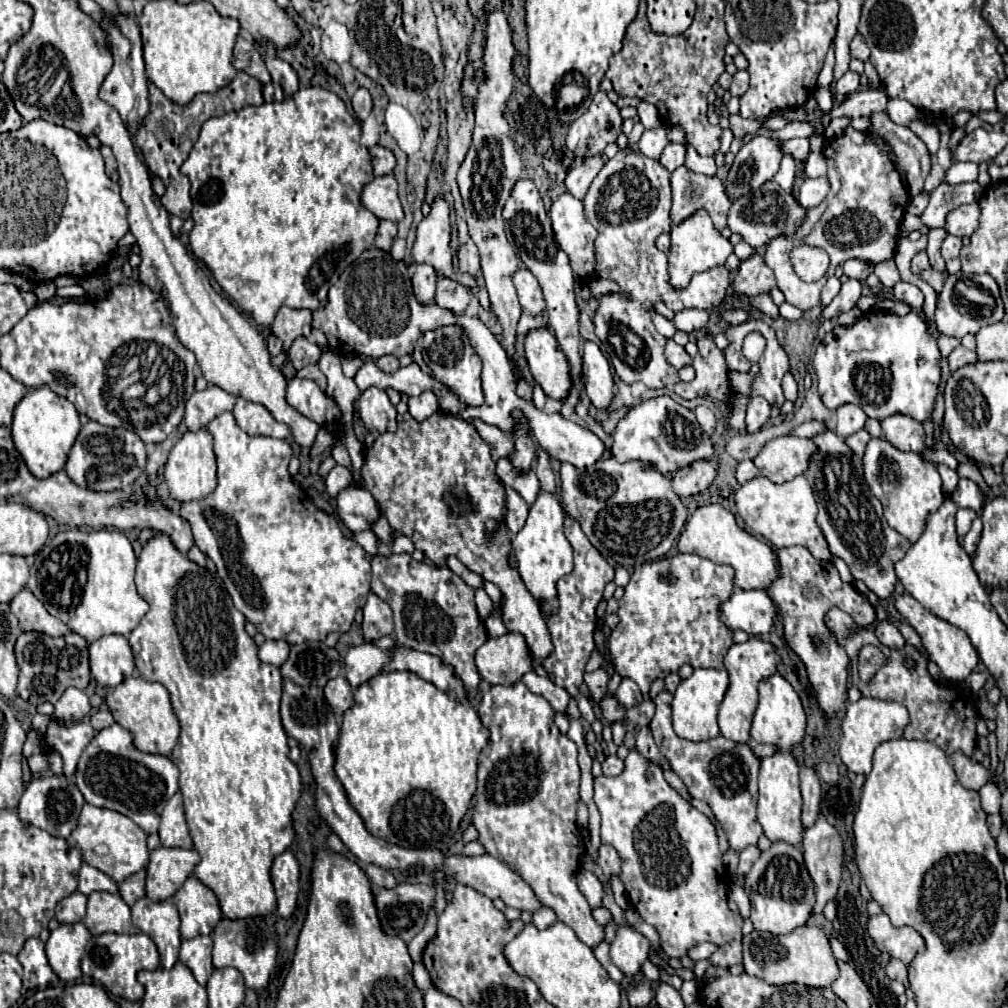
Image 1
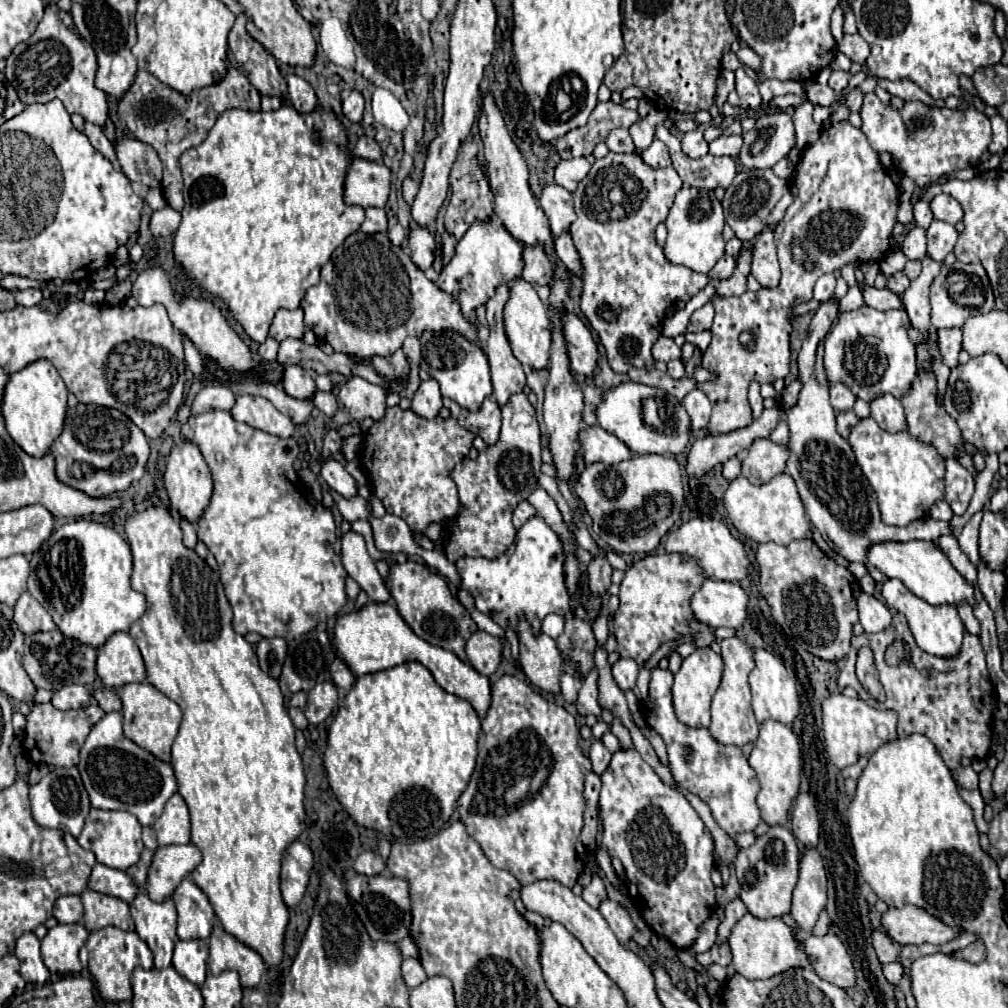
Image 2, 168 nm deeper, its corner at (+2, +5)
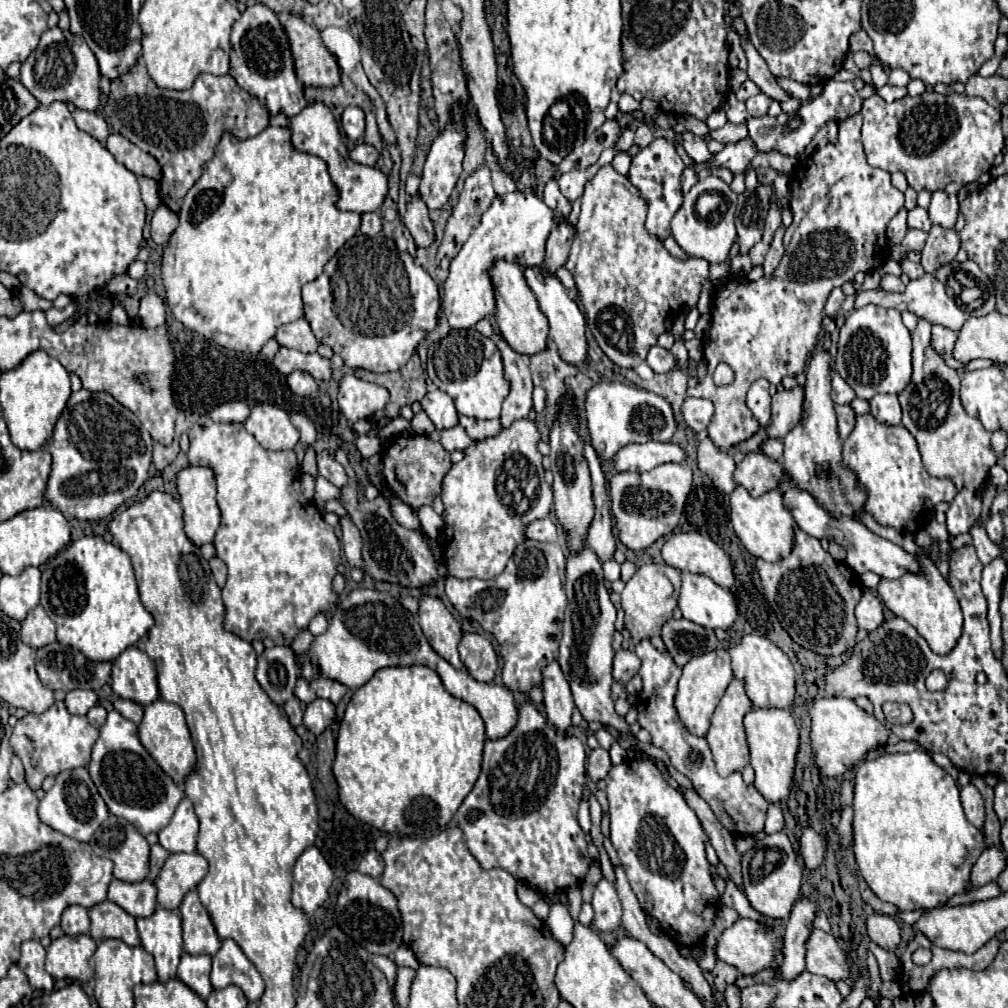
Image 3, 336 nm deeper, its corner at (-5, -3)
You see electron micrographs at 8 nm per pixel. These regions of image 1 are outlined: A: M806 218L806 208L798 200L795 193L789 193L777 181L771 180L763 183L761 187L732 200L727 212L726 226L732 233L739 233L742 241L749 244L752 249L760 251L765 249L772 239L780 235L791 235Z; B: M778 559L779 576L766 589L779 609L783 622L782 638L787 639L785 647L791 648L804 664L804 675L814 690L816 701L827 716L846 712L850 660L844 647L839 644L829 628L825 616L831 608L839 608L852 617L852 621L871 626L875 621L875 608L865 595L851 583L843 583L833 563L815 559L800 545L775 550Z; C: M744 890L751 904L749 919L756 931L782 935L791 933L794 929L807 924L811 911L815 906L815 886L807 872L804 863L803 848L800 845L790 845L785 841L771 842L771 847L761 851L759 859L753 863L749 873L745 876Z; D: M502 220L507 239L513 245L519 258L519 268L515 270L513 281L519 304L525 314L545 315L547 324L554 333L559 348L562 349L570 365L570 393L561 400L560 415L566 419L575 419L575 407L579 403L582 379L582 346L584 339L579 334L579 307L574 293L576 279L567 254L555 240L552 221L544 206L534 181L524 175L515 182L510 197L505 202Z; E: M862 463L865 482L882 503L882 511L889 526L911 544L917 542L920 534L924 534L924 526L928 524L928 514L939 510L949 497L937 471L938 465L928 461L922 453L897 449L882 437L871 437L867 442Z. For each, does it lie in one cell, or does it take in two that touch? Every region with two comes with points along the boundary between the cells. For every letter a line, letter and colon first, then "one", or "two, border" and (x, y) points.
A: one
B: one
C: one
D: two, border (521, 265), (523, 264), (526, 267), (542, 288), (545, 314)
E: one

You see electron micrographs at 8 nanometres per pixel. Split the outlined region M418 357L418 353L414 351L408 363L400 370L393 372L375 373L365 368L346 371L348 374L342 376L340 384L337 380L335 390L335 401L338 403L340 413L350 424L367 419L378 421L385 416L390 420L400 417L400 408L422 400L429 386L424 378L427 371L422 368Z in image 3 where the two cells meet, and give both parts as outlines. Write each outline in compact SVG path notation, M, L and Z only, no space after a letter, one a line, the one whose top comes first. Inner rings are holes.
M414 351L408 363L398 371L375 373L365 368L352 370L354 376L384 386L389 393L389 401L385 408L369 416L369 420L378 421L385 416L394 420L400 417L400 408L412 405L422 400L426 395L429 383L426 384L424 375L427 371L422 368L418 353Z
M346 371L348 374L342 376L342 380L337 380L335 390L335 401L338 403L339 411L350 424L356 423L358 420L367 420L369 416L379 412L385 408L386 403L389 401L389 393L384 386L365 382L353 375L352 371Z

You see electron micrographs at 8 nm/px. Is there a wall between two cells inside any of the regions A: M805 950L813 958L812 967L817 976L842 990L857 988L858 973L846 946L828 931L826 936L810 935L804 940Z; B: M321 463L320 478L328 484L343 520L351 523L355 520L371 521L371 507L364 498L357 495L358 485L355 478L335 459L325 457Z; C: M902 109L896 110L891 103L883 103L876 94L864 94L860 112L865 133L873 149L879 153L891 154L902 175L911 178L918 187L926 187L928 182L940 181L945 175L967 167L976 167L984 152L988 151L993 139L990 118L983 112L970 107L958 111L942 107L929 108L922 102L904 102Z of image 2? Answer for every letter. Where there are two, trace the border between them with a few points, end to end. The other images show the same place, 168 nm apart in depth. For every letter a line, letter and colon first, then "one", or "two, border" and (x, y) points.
A: one
B: two, border (330, 491), (333, 490), (346, 499), (357, 495)
C: one

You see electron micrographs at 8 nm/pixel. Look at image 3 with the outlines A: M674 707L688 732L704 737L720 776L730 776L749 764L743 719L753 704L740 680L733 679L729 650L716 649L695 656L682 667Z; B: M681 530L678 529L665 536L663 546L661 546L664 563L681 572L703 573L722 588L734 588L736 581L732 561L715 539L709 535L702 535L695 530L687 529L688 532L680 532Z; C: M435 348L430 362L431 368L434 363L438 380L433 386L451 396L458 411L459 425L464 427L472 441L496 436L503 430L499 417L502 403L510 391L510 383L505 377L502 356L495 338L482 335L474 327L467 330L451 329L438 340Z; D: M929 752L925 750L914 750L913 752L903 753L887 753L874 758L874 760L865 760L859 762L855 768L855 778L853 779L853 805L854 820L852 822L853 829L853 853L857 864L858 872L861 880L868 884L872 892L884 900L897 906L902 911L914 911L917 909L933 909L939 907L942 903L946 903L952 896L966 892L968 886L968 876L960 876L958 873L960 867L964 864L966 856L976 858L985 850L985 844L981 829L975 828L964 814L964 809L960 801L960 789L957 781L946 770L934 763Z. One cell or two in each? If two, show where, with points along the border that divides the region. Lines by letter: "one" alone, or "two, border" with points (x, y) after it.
A: two, border (732, 678), (715, 705), (709, 727), (703, 736)
B: one
C: two, border (459, 415), (463, 414), (479, 419), (498, 419)
D: one

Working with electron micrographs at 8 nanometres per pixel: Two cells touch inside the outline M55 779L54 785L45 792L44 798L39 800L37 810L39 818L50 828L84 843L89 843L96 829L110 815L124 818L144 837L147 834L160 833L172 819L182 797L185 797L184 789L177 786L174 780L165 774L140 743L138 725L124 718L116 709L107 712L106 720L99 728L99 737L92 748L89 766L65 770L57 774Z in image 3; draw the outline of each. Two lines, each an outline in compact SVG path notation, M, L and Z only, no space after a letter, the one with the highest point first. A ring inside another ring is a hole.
M116 709L107 712L106 720L99 728L87 769L111 815L124 818L144 837L160 833L185 797L184 789L165 774L140 743L138 725L124 718Z
M87 767L65 770L57 774L55 779L54 785L45 792L44 798L39 800L37 811L40 820L69 838L89 843L100 824L110 817L108 805L91 780Z

